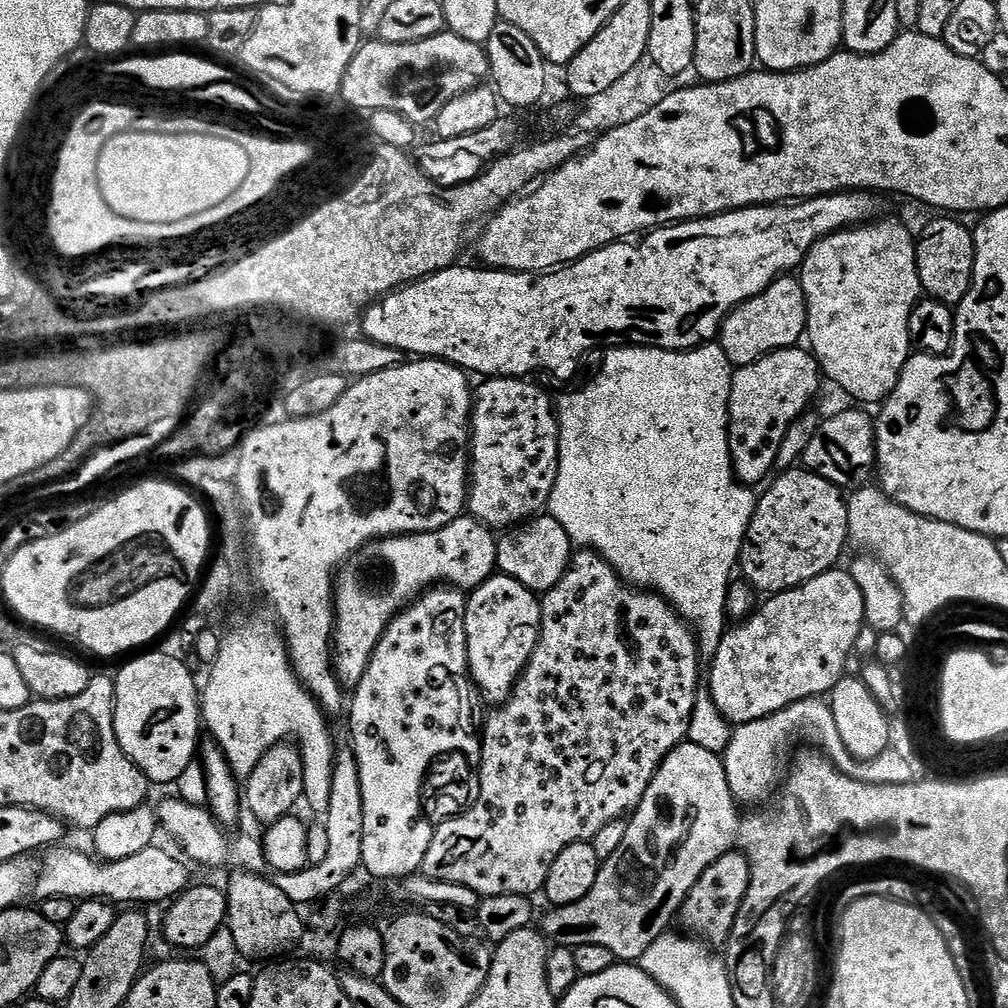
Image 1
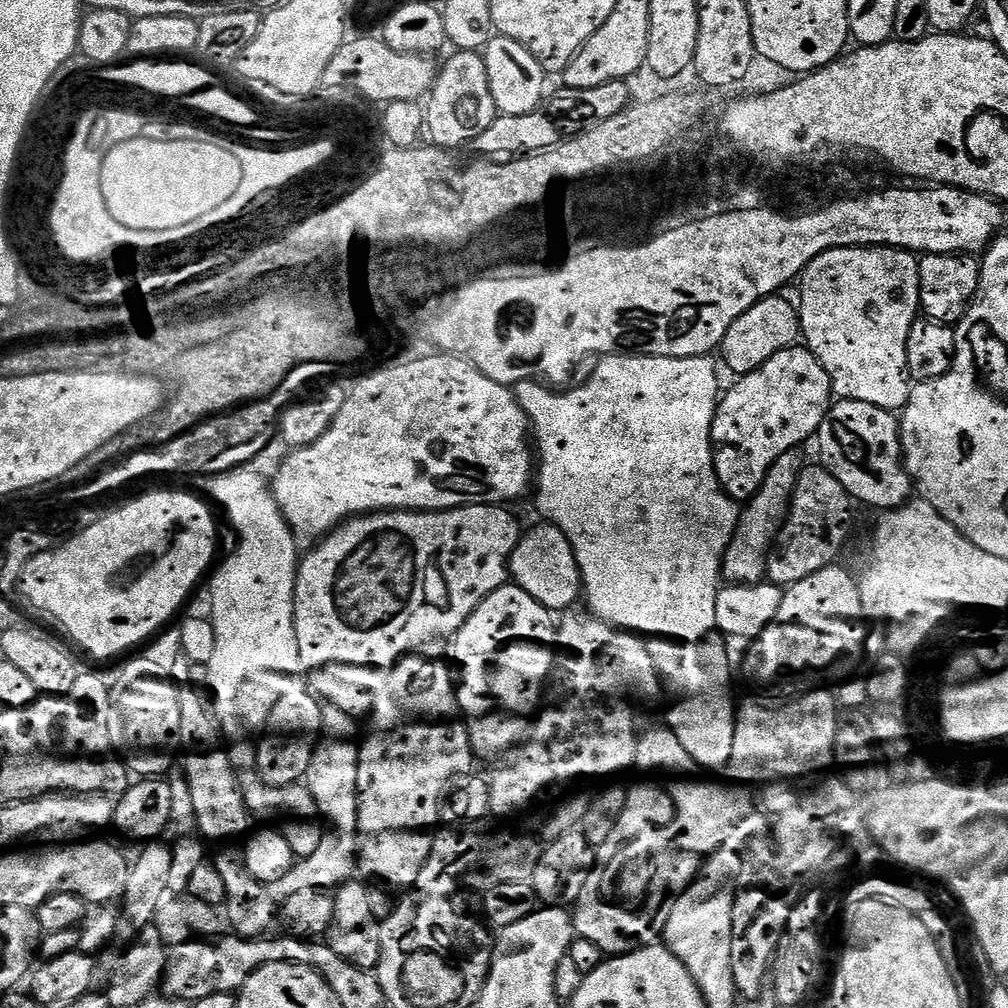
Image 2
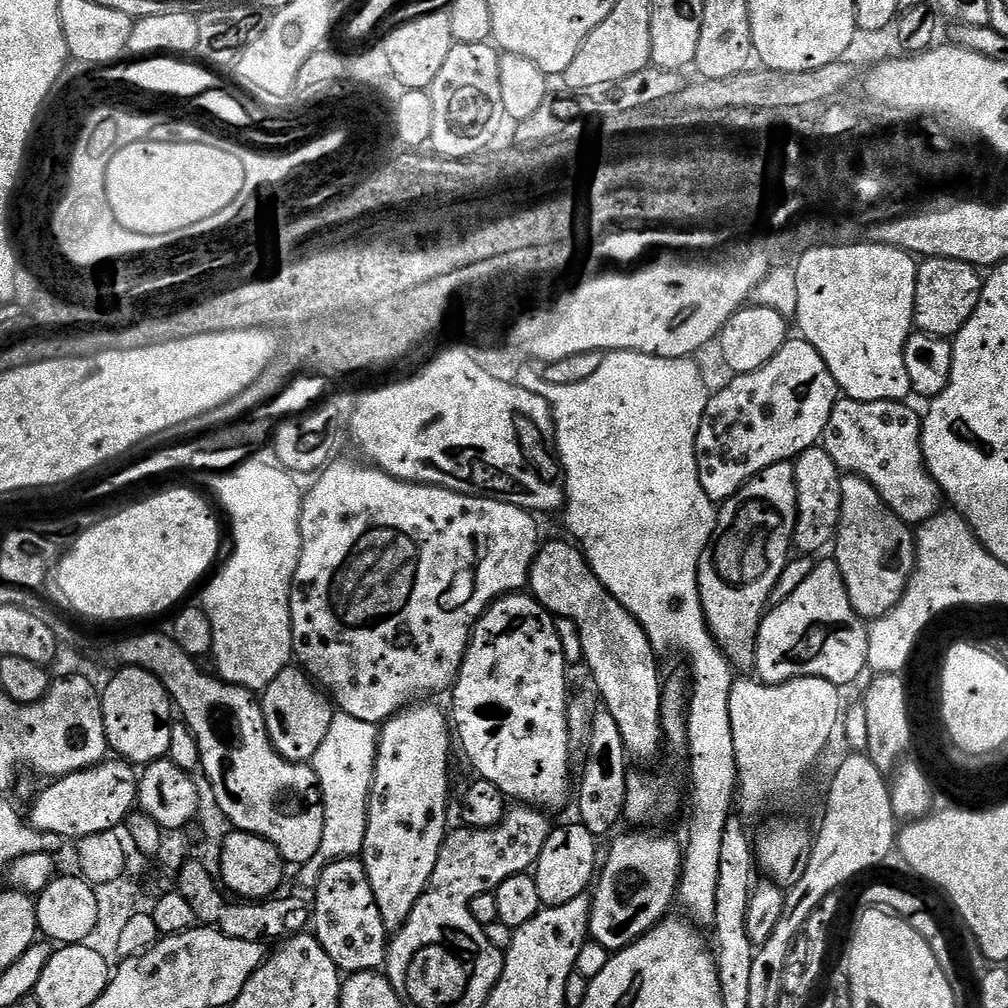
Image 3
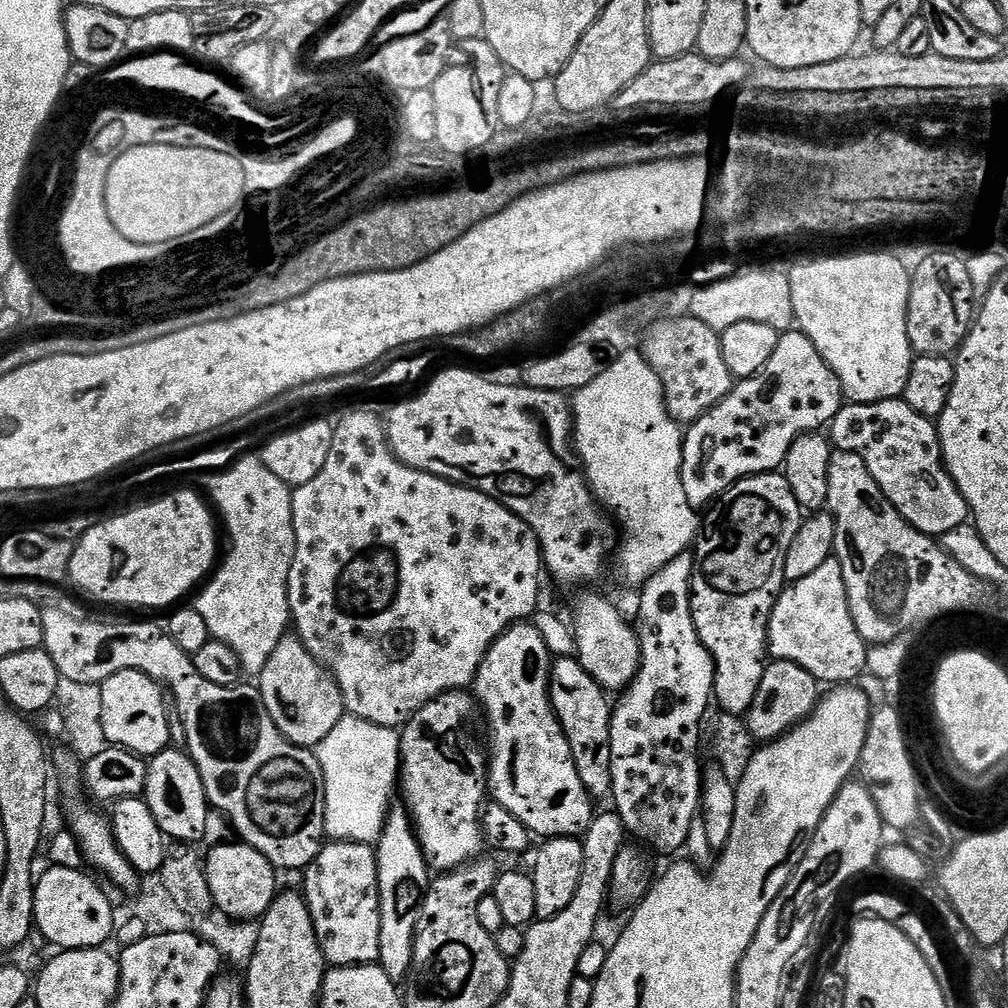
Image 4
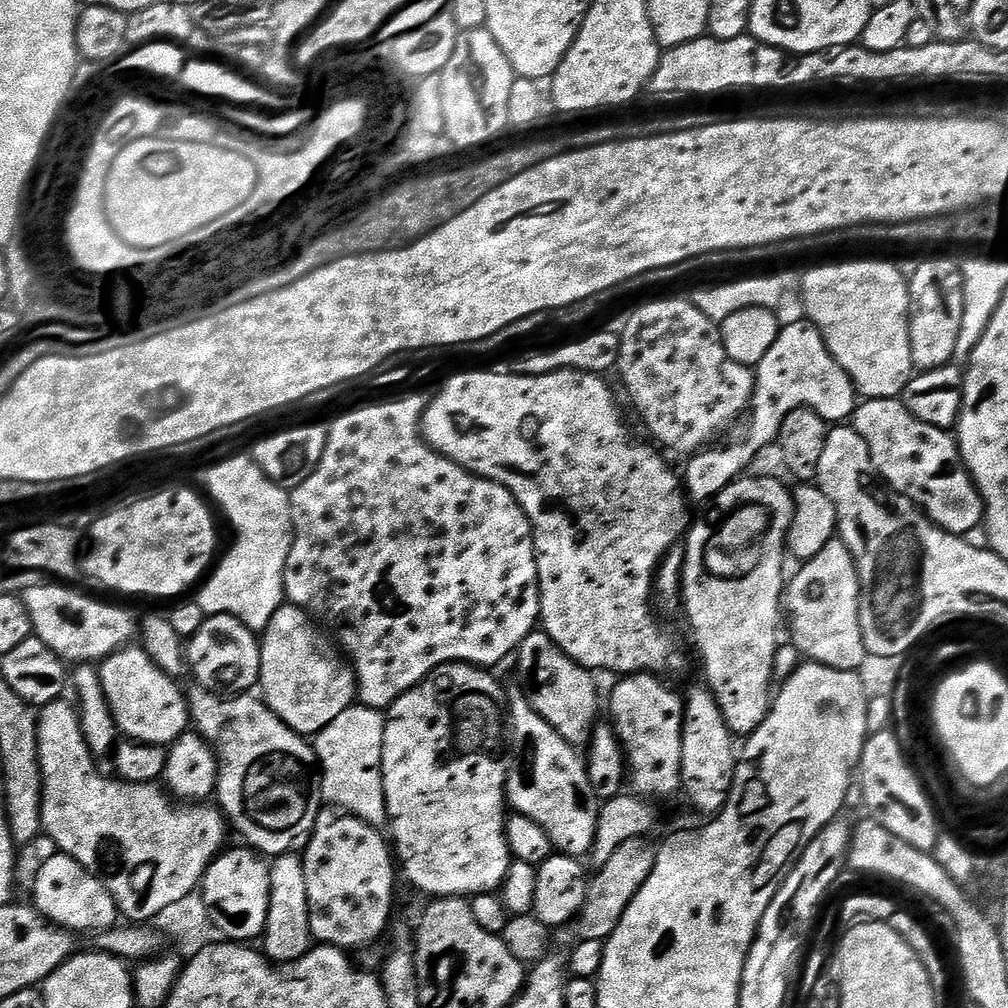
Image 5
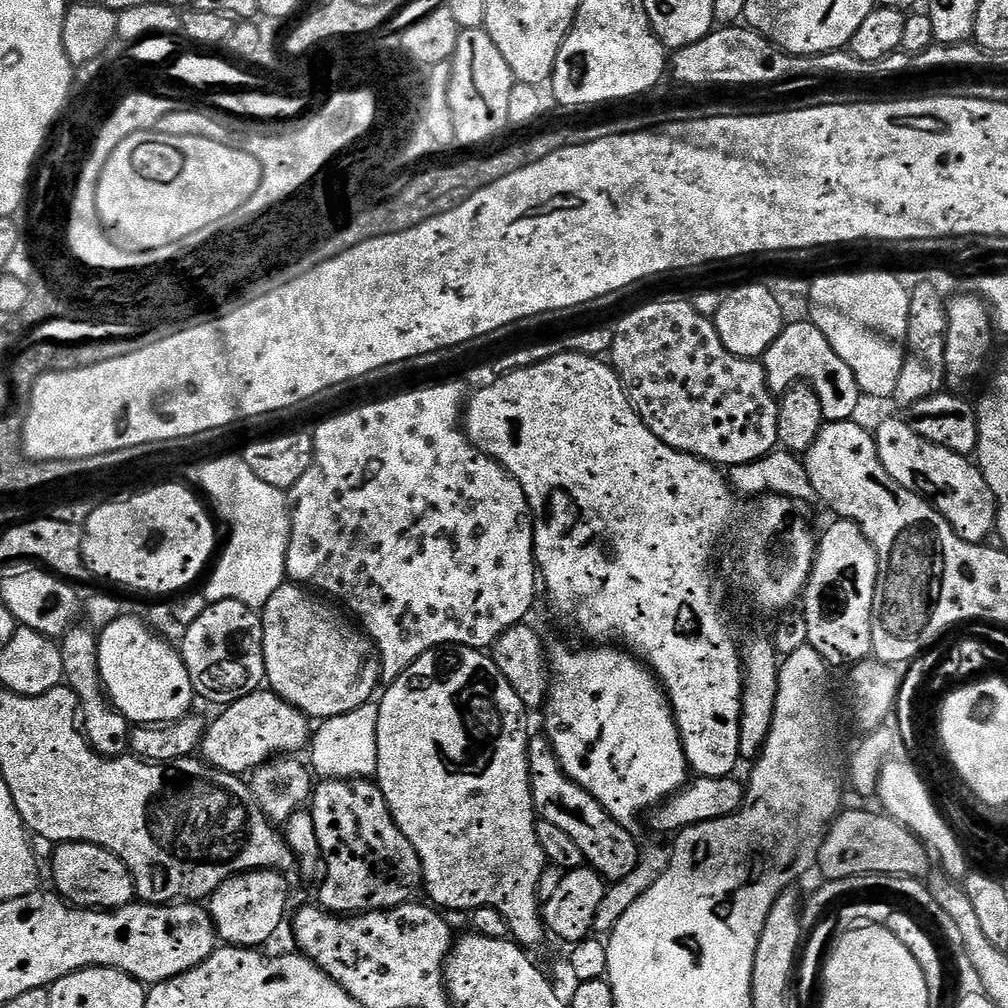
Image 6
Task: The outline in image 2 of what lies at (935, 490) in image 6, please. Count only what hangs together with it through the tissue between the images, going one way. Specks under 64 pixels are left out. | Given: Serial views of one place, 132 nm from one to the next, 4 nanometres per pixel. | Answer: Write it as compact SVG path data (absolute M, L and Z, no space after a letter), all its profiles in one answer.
M837 399L822 422L818 433L819 440L819 463L827 468L830 474L834 474L838 482L842 482L845 490L852 495L853 501L860 503L861 500L872 508L880 508L879 510L900 508L901 505L909 503L914 485L911 474L904 466L900 447L900 422L893 413L887 412L885 408L870 406L870 402Z

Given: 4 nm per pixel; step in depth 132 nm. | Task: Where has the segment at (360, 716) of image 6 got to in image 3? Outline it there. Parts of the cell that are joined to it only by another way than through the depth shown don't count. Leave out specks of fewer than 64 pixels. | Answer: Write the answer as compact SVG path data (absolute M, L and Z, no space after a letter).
M337 711L330 722L330 730L326 730L326 738L322 738L322 746L318 746L311 758L311 766L320 783L320 796L324 799L321 861L359 857L363 853L368 799L372 793L379 741L377 725L362 722L362 718L350 718L350 714Z

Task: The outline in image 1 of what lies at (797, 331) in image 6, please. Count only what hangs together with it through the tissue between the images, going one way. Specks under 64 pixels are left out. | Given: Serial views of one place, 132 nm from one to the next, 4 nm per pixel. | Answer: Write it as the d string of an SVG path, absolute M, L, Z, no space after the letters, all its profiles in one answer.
M800 346L783 348L771 352L769 356L764 356L750 366L733 371L728 407L728 449L732 452L732 469L741 484L763 485L769 479L768 471L777 467L778 450L782 446L782 438L786 438L786 430L790 430L790 426L809 411L808 403L815 398L816 391L820 388L820 365L816 363L811 351L804 349L803 352L802 349Z

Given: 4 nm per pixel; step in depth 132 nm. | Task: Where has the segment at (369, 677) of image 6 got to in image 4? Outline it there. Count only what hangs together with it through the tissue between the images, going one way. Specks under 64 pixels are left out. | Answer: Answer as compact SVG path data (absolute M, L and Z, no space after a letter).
M285 635L274 646L270 662L259 672L258 680L260 697L270 718L274 718L285 738L303 748L315 749L346 714L339 686L295 635Z

